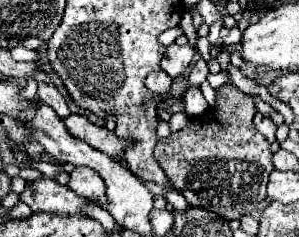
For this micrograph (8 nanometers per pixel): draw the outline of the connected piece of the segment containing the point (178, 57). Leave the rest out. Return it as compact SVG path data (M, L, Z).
M169 44L167 50L165 50L165 56L161 60L161 68L171 76L171 78L177 78L181 72L185 72L191 64L191 58L193 58L193 46L187 44L187 46L179 46L179 44Z

